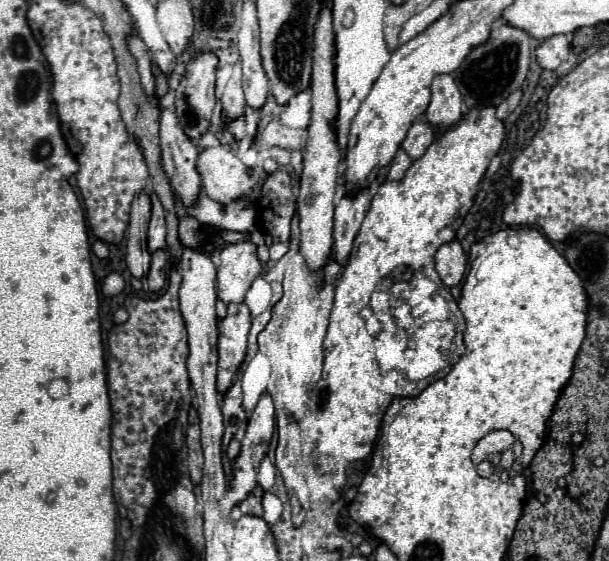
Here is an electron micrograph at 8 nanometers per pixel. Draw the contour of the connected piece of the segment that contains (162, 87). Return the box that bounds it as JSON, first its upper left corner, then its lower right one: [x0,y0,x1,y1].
[154,66,170,98]

